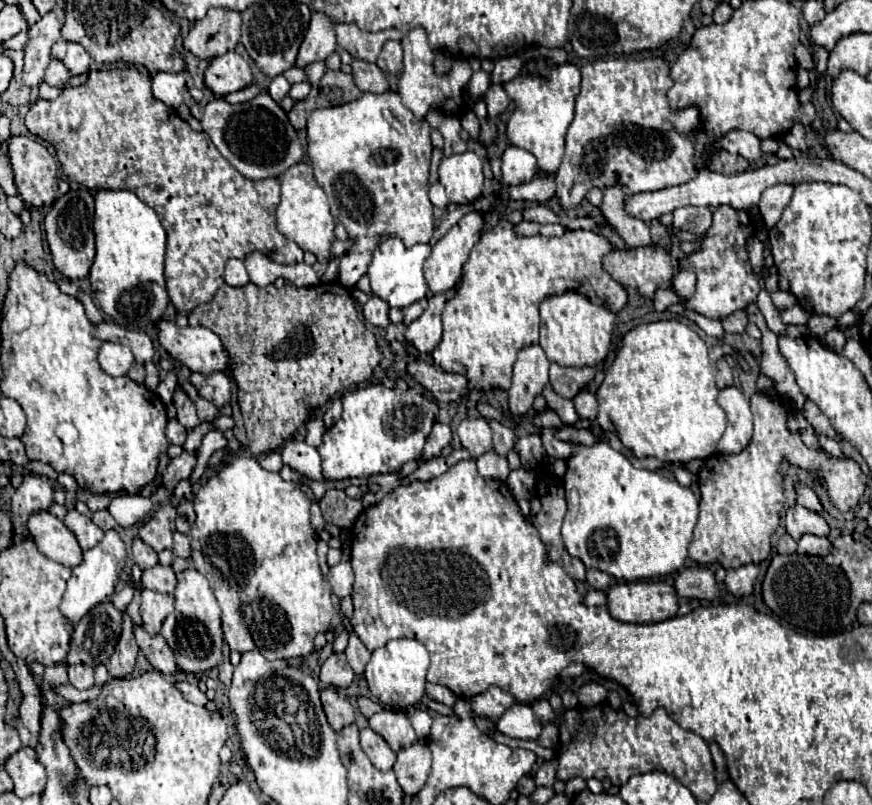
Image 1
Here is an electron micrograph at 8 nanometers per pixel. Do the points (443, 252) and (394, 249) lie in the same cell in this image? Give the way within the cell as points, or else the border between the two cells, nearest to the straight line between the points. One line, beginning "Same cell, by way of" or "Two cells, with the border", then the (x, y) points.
Two cells, with the border (428, 295), (428, 285), (426, 284), (426, 279), (424, 278), (423, 265), (424, 262), (428, 259), (428, 256), (430, 256), (432, 248)

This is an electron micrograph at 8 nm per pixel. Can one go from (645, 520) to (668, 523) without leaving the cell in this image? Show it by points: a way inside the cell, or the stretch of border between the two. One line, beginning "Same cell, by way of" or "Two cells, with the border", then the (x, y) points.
Same cell, by way of (653, 522), (661, 520)

